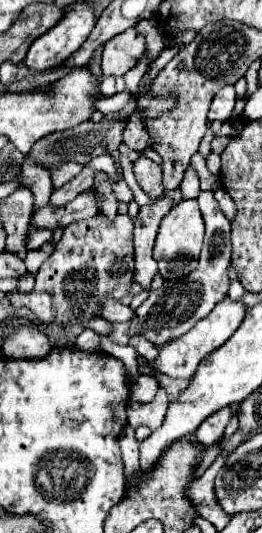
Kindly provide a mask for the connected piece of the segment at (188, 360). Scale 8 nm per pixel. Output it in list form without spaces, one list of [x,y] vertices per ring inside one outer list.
[[[225,297],[205,319],[197,321],[197,325],[193,325],[193,329],[189,329],[189,333],[177,337],[175,341],[169,341],[167,345],[161,347],[159,355],[155,357],[155,361],[151,365],[155,365],[157,371],[165,373],[171,379],[193,379],[193,373],[197,373],[199,363],[213,353],[215,349],[219,349],[241,325],[245,317],[245,307],[241,301],[231,301],[229,297]]]

